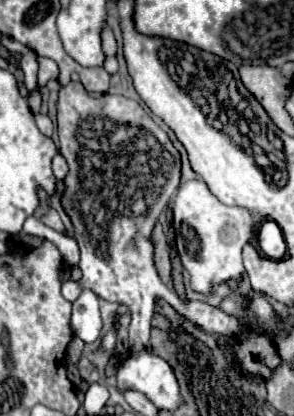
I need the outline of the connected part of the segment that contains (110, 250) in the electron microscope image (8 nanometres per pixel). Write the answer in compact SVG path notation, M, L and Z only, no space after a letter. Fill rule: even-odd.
M71 81L67 87L61 87L59 89L59 99L57 99L57 131L59 131L59 153L65 157L67 165L69 165L69 173L65 175L63 183L65 183L65 191L63 191L63 197L61 197L61 205L63 205L63 211L69 215L71 223L73 223L73 239L77 241L79 245L79 251L81 251L81 259L77 263L79 271L81 271L81 279L79 281L73 281L73 279L67 279L63 283L63 297L69 299L70 302L75 301L79 297L79 293L83 289L90 289L96 293L100 298L105 301L117 301L117 303L125 303L129 307L129 313L131 313L131 323L129 325L129 345L131 345L131 355L139 355L139 351L143 351L147 347L147 341L149 341L149 331L151 331L151 317L153 317L153 306L155 305L155 297L162 297L172 306L172 289L166 287L161 283L159 275L157 275L157 269L155 269L155 263L153 263L153 241L151 241L151 231L153 231L153 225L159 217L159 213L167 207L171 195L177 191L179 187L179 179L181 179L181 159L179 159L179 153L177 149L171 145L167 133L163 129L159 129L153 119L141 109L141 105L137 101L131 101L127 97L121 97L121 95L109 95L109 93L87 93L85 87L79 83L79 81ZM131 207L147 207L145 213L141 215L135 215L131 213Z

